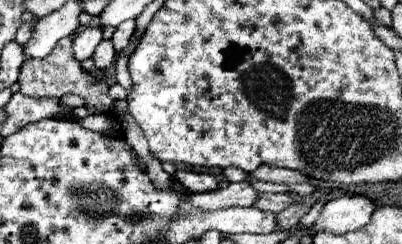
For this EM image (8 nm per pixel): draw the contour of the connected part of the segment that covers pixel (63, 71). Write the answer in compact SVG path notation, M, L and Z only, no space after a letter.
M67 36L67 38L61 38L61 42L57 42L57 46L51 50L51 54L47 54L45 58L31 58L31 60L25 60L23 68L21 68L21 74L19 74L19 86L21 86L21 92L25 96L33 96L33 98L45 98L45 96L53 96L53 98L59 98L63 94L77 94L81 98L85 98L87 102L87 108L95 110L95 114L107 114L107 116L113 116L113 110L111 110L111 104L113 100L107 96L107 84L93 78L89 72L85 72L81 68L81 64L75 60L73 56L73 50L71 50L71 44L73 44L73 38Z

